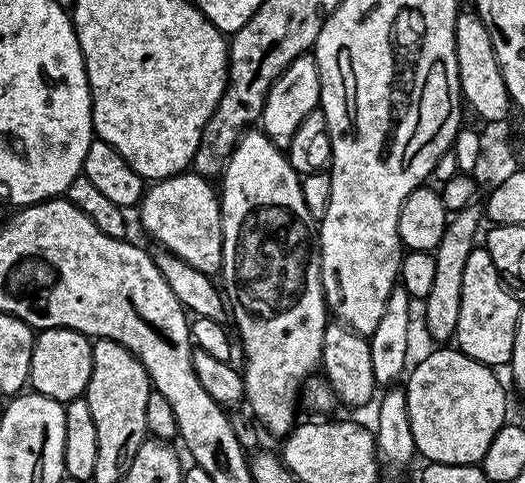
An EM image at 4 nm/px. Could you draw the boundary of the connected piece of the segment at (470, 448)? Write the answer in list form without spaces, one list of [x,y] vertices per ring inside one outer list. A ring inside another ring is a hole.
[[[435,347],[413,369],[414,365],[406,374],[405,388],[409,427],[413,427],[418,456],[436,465],[479,465],[489,451],[489,443],[493,443],[493,435],[508,420],[507,393],[495,374],[498,372],[469,359],[455,347]]]

